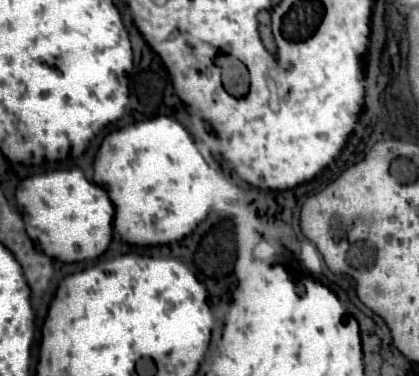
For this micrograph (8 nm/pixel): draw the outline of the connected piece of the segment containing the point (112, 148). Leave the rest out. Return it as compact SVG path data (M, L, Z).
M155 117L155 119L149 119L149 121L141 121L141 123L135 123L127 129L121 129L121 131L115 131L111 135L107 135L99 147L99 153L95 157L95 165L93 165L93 181L99 183L99 187L103 187L109 195L111 195L111 201L115 203L115 231L121 235L121 239L129 245L167 245L167 243L173 243L173 241L181 241L183 237L187 237L209 213L211 209L211 195L213 195L213 183L211 183L211 177L207 173L207 163L203 159L203 155L199 153L195 141L191 139L191 135L181 127L181 123L177 123L175 119L171 117Z

